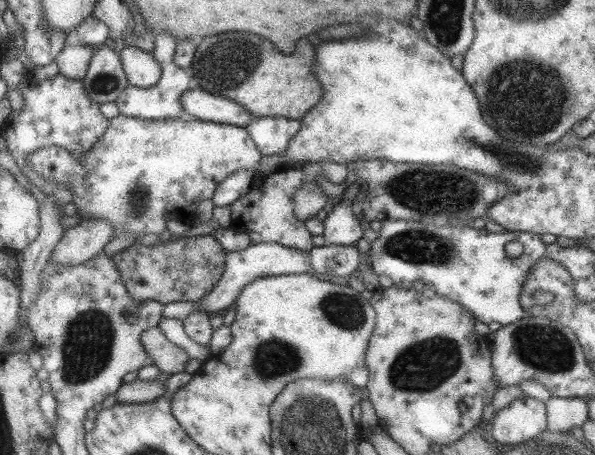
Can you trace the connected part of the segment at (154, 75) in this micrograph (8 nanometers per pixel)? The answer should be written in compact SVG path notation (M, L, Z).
M126 45L120 50L118 56L129 85L142 90L158 82L161 68L151 52Z

